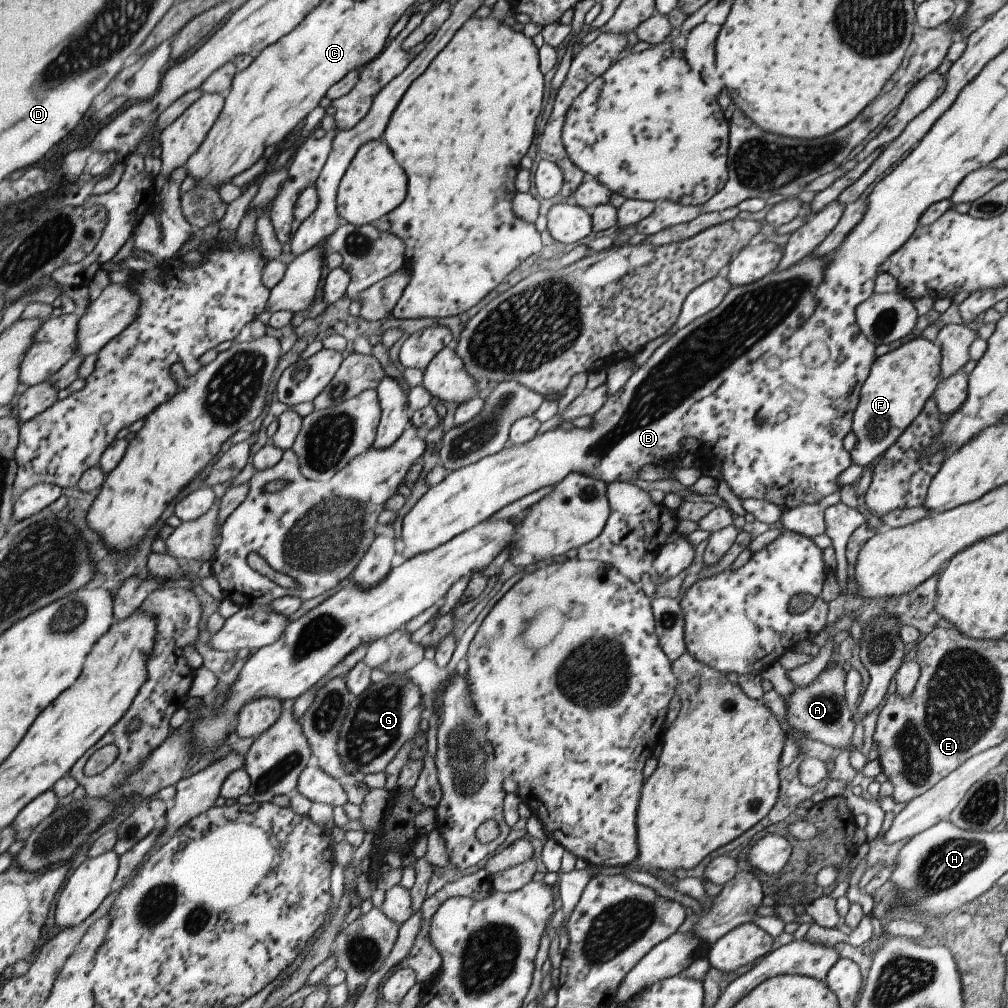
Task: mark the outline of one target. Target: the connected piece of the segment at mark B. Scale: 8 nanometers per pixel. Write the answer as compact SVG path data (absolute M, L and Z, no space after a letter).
M831 255L822 258L807 257L783 271L774 271L760 280L743 287L731 287L716 308L693 320L675 332L659 346L649 359L629 376L626 384L614 396L607 397L600 410L591 417L591 429L573 428L570 432L556 427L521 445L503 448L492 456L474 464L452 471L436 486L429 488L415 506L403 518L397 551L404 561L413 556L430 552L446 544L456 535L462 534L477 524L489 519L504 506L545 488L557 485L567 474L589 475L605 484L630 482L645 464L657 464L661 460L672 460L673 456L685 454L679 445L682 434L682 417L695 402L711 395L727 378L745 373L753 362L770 349L777 348L813 313L816 306L816 291L822 282L823 270Z

